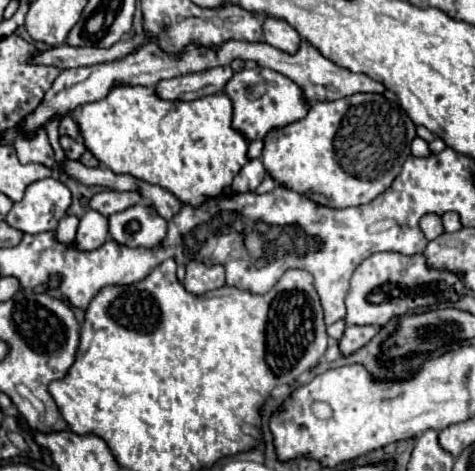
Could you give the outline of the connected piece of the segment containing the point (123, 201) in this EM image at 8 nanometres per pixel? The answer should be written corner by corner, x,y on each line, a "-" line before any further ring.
105,190
99,192
91,198
89,206
97,212
101,212
103,216
111,216
115,212
121,212
133,204
143,202
143,196
139,192
117,192
117,190

